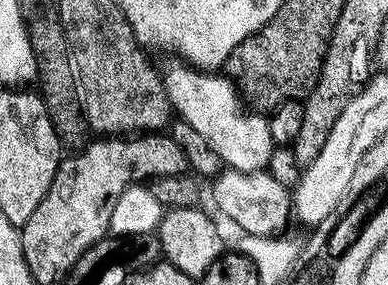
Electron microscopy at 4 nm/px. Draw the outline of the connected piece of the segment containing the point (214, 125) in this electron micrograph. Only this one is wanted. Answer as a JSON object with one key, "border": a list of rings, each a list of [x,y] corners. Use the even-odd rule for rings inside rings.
{"border":[[[182,62],[174,63],[178,64],[172,65],[167,71],[165,70],[164,76],[167,81],[180,82],[190,92],[190,94],[184,95],[180,100],[177,99],[174,104],[175,113],[179,116],[181,114],[186,120],[188,124],[186,126],[189,128],[189,131],[200,134],[208,142],[208,146],[211,146],[212,150],[215,150],[217,156],[221,158],[222,162],[229,169],[240,172],[254,172],[267,169],[270,166],[268,164],[272,158],[272,152],[276,150],[267,117],[256,112],[247,112],[248,114],[244,114],[239,111],[240,106],[242,107],[242,98],[229,77],[218,72],[196,69]]]}

